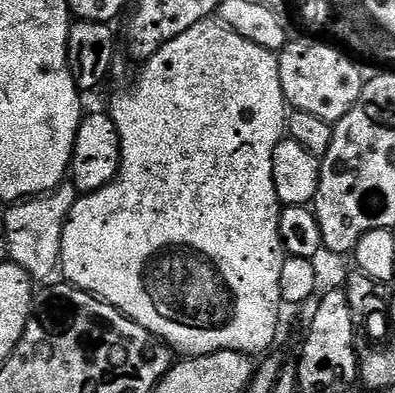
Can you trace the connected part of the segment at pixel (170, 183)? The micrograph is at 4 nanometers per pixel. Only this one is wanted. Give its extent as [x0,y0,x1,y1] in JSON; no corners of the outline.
[59,19,289,357]

